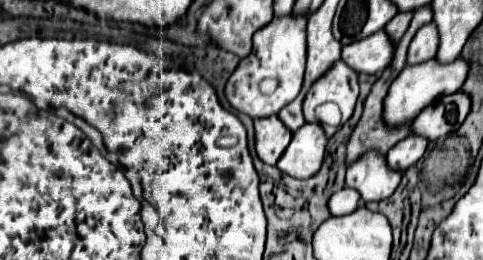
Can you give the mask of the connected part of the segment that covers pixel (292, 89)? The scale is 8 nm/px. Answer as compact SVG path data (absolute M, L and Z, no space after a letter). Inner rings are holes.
M285 16L279 20L273 18L265 28L255 32L253 50L249 56L241 58L239 66L225 84L225 96L237 112L251 118L273 116L299 94L305 74L305 24L307 18L303 16ZM263 80L273 80L275 88L271 92L263 92Z

